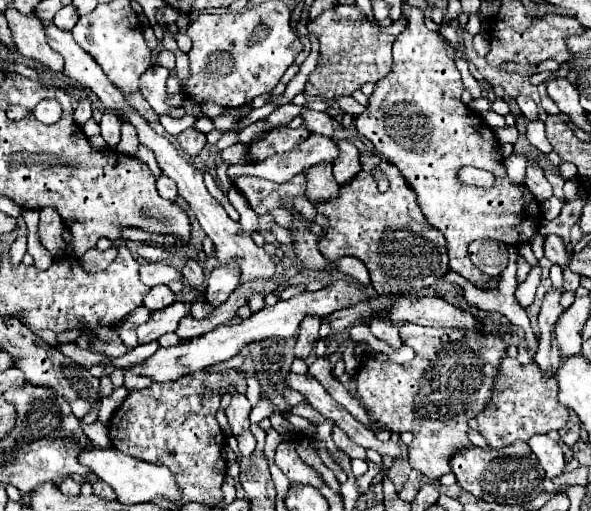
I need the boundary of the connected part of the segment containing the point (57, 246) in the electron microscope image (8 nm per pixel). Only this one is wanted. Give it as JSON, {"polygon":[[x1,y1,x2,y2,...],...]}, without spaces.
{"polygon":[[44,207,40,211,40,239,42,245,50,251,50,255,60,255,66,251,66,243,62,239,64,223,54,207]]}

